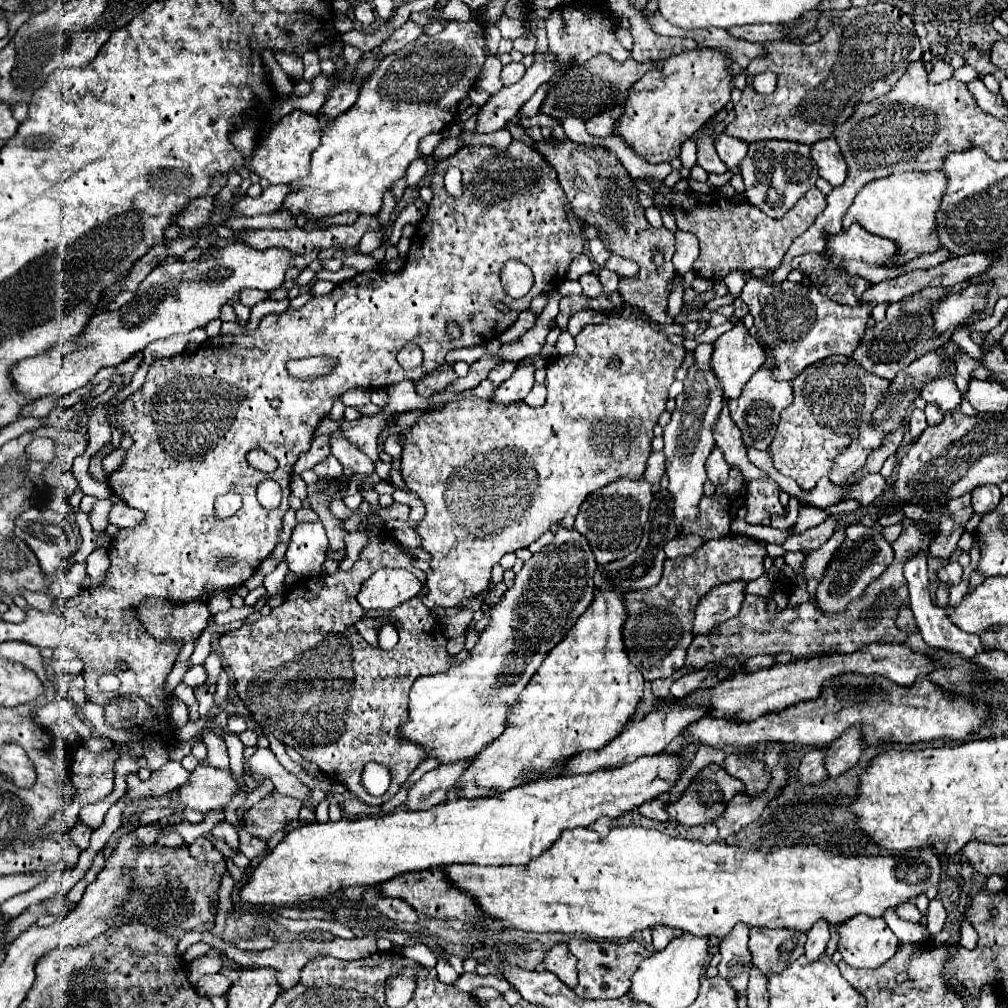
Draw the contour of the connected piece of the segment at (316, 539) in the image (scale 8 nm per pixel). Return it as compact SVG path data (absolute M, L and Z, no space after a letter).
M298 523L292 531L284 561L298 577L314 577L322 573L326 551L328 539L322 523Z

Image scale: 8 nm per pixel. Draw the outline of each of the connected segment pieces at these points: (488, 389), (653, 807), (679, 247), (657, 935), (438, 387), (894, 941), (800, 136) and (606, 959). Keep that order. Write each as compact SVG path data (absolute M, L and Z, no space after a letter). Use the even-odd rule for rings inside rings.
M484 379L478 387L474 387L474 389L466 389L466 391L460 391L460 393L456 395L456 399L468 399L468 397L490 399L490 397L492 397L492 391L494 391L494 385L492 385L488 379Z
M662 795L658 799L652 799L650 803L642 803L642 807L638 807L638 811L648 817L648 819L656 819L656 821L666 821L668 813L664 809L664 805L668 803L668 799Z
M676 231L676 253L672 257L672 263L678 273L686 273L692 269L692 263L698 259L698 241L692 233Z
M658 925L658 927L652 927L652 945L660 951L660 949L664 949L674 937L678 937L682 931L680 929L672 929L672 927L662 927L662 925Z
M444 365L442 373L440 373L438 377L432 377L432 375L430 375L430 377L424 377L424 379L416 381L416 391L418 391L422 397L430 399L430 397L434 397L434 395L438 395L438 393L448 391L448 389L454 385L456 379L458 379L458 375L454 373L454 369L452 369L450 365Z
M856 915L848 923L840 923L838 951L852 967L876 969L884 965L898 949L898 937L890 931L884 917Z
M874 1L866 7L826 11L818 31L826 33L814 45L796 45L790 41L764 45L768 55L754 59L746 69L748 85L742 91L742 99L734 105L736 119L726 127L728 135L748 143L786 139L812 145L832 137L834 129L852 115L858 103L868 103L886 95L906 73L906 67L922 59L912 19L890 3ZM834 17L840 19L838 25L832 23ZM762 71L776 73L778 85L774 95L756 93L752 81L754 75Z
M572 937L568 941L570 953L578 959L578 985L574 987L576 995L586 999L618 999L628 987L638 965L650 957L644 945L636 939L632 941L594 941L586 937Z

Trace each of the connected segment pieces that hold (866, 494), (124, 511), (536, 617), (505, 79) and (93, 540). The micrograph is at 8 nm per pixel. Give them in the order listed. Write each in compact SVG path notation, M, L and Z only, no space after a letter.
M880 473L866 475L860 483L846 487L846 499L854 499L860 505L868 507L878 495L882 495L886 491L886 487L888 487L888 483Z
M114 505L110 511L110 523L118 525L118 527L138 527L138 523L142 523L142 513L134 507L128 505Z
M558 525L554 541L524 563L520 573L516 573L514 587L508 589L504 599L490 611L490 625L482 631L480 641L470 651L470 657L460 665L450 667L446 673L416 679L410 689L410 719L408 723L400 725L400 735L424 745L430 751L430 757L436 757L442 763L472 759L478 755L478 751L482 751L482 747L490 745L498 735L502 735L510 705L518 703L518 695L524 691L526 683L530 683L534 671L540 667L548 651L564 639L566 631L594 599L594 571L596 559L586 537L574 529L564 529Z
M508 63L502 67L502 83L504 85L514 85L522 75L524 75L526 67L522 63Z
M74 509L74 515L76 515L76 523L80 527L80 537L82 537L82 545L80 545L80 551L74 555L74 561L84 561L94 549L100 547L100 539L102 543L106 543L106 531L100 531L100 533L94 531L86 513Z

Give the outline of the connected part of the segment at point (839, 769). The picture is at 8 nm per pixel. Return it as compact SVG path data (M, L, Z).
M848 727L830 747L826 753L826 769L828 777L836 777L844 771L848 771L862 755L864 739L862 739L862 727Z

